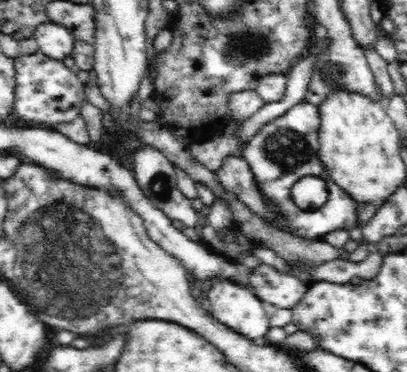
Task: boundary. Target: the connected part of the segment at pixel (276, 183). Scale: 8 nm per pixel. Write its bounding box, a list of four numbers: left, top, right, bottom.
[240,100,361,241]

